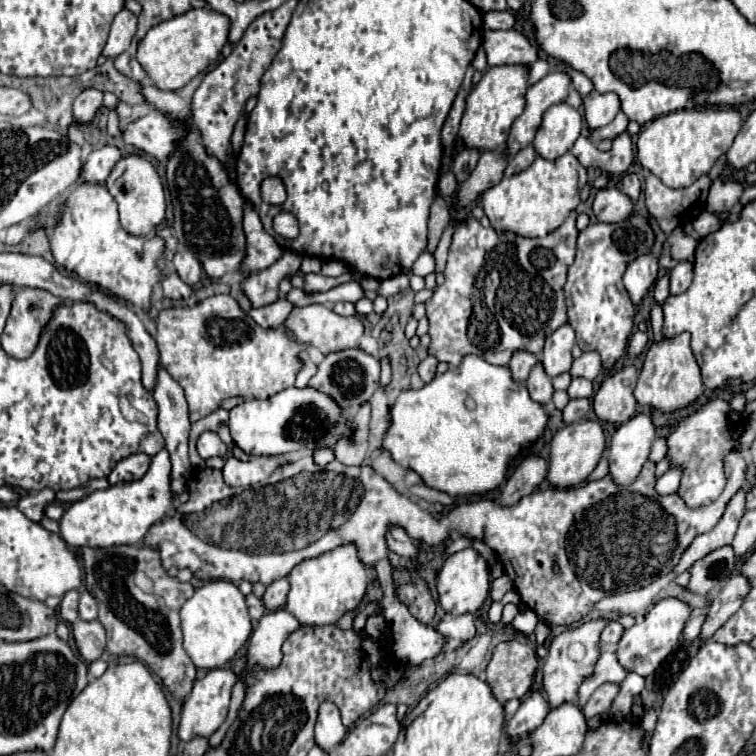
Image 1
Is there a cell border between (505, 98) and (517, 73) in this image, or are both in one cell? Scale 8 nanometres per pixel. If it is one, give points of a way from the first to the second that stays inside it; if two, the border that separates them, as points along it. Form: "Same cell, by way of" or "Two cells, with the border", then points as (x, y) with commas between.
Same cell, by way of (503, 94)

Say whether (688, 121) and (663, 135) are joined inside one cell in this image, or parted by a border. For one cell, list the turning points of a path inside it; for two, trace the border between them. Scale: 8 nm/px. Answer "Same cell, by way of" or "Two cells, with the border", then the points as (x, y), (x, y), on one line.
Same cell, by way of (684, 127), (672, 129)

